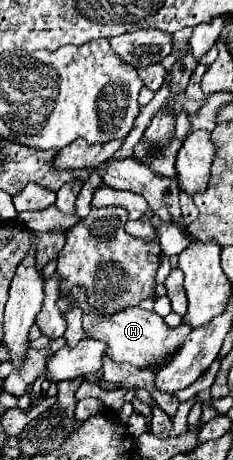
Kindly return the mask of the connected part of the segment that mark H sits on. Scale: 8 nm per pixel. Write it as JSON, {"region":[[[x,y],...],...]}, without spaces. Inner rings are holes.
{"region":[[[73,289],[71,297],[75,299],[77,307],[83,309],[85,317],[83,317],[83,327],[89,333],[89,337],[105,341],[107,343],[107,353],[113,361],[117,363],[131,363],[133,367],[163,367],[165,363],[169,363],[169,359],[173,359],[173,355],[177,355],[177,351],[181,349],[181,343],[185,341],[185,337],[189,335],[191,327],[189,325],[179,325],[179,327],[167,327],[163,317],[159,317],[153,311],[145,311],[141,307],[127,307],[125,311],[113,315],[113,317],[101,317],[93,311],[89,311],[87,303],[85,303],[85,289]]]}

